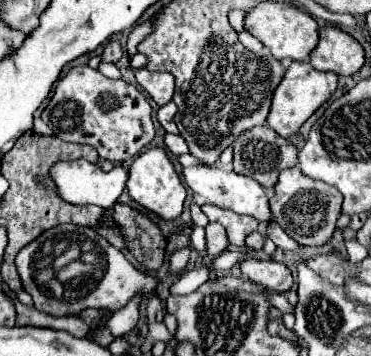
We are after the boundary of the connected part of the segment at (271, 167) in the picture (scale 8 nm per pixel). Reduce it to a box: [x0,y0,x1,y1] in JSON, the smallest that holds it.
[233,124,297,188]

